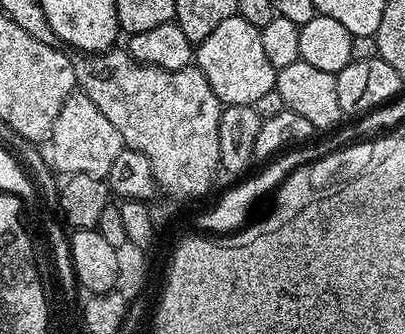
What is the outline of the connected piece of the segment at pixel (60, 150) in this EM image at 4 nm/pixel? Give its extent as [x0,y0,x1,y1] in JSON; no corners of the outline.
[48,91,124,179]

